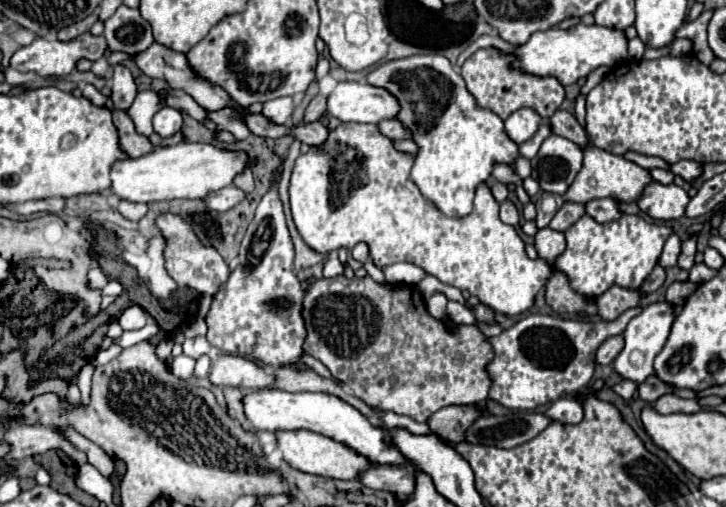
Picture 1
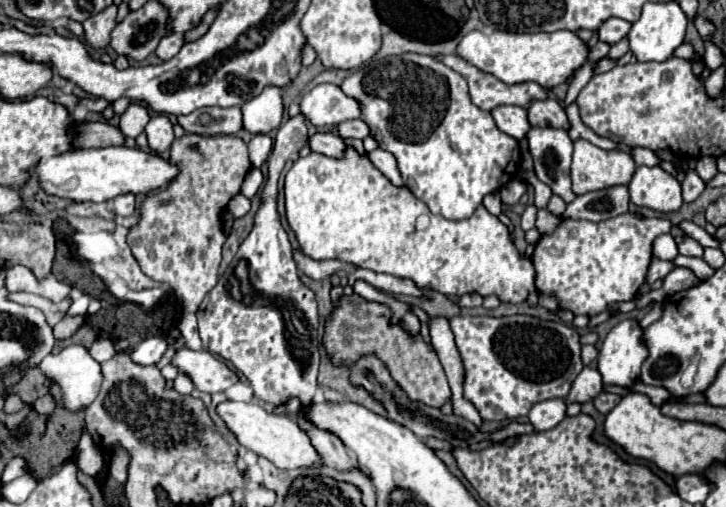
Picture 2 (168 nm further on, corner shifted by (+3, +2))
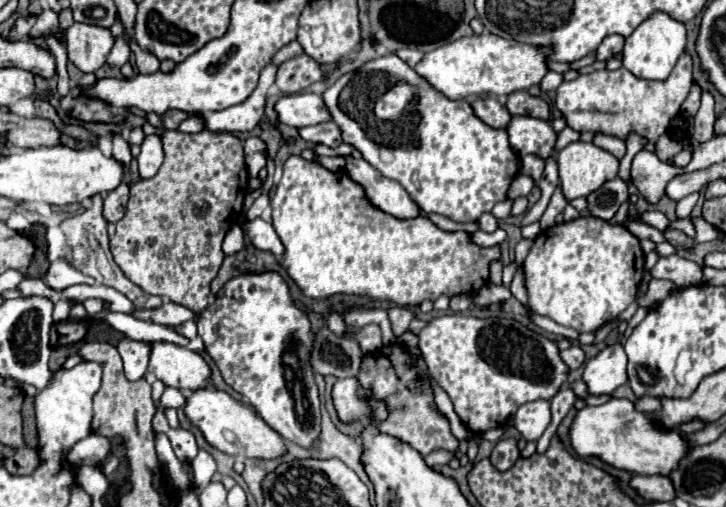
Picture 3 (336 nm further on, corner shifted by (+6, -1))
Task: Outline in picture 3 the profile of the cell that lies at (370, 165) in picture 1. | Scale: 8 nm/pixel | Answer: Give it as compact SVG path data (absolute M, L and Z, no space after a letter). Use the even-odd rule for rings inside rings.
M290 156L286 160L270 208L274 230L284 244L280 266L308 298L354 294L372 300L390 300L398 306L420 306L420 302L434 302L442 294L456 296L478 292L488 282L490 262L500 258L498 246L480 248L466 232L444 232L426 216L418 216L416 220L392 220L392 216L384 216L384 212L368 204L360 184L350 180L346 172L330 172L300 156Z

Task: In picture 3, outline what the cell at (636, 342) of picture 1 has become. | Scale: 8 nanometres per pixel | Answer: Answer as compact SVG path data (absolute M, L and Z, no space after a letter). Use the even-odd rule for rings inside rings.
M614 344L604 348L598 356L586 362L582 380L586 382L586 390L592 396L612 394L618 386L626 384L626 356L622 344Z

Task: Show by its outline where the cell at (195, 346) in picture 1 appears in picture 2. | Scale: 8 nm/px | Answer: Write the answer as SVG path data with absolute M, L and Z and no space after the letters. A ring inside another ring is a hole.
M183 313L183 317L181 317L181 321L179 321L179 331L181 331L181 335L185 337L185 347L187 347L187 349L193 349L193 351L203 349L201 339L199 339L199 331L197 331L197 325L196 313Z

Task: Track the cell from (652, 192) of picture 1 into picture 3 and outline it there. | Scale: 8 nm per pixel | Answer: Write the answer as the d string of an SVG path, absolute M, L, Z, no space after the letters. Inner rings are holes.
M640 150L632 160L630 176L634 186L644 194L648 202L658 202L664 196L664 184L678 176L678 170L678 166L662 162L654 152Z

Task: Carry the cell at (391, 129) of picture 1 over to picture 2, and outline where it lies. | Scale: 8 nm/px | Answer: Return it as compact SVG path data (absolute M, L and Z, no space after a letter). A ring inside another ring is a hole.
M355 119L355 121L345 121L339 125L339 135L343 139L365 139L371 135L369 125L363 119Z

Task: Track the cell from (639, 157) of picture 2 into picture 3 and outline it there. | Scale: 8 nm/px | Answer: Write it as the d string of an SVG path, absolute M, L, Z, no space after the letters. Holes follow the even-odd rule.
M602 132L594 134L594 140L592 140L592 144L596 144L598 148L602 148L602 150L606 150L606 152L614 154L618 160L620 160L620 158L624 156L624 152L626 152L624 140L616 138L616 136L608 136L608 134L602 134Z

